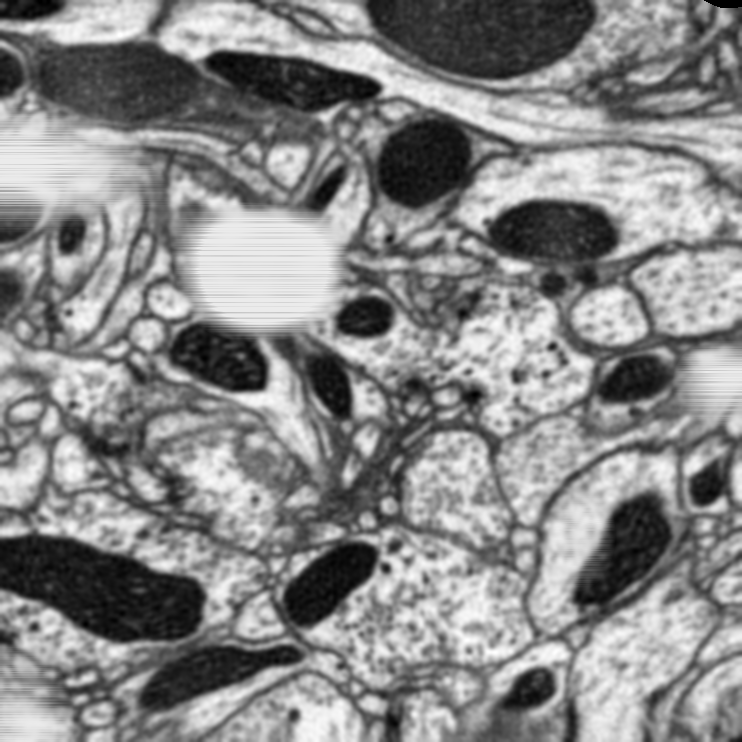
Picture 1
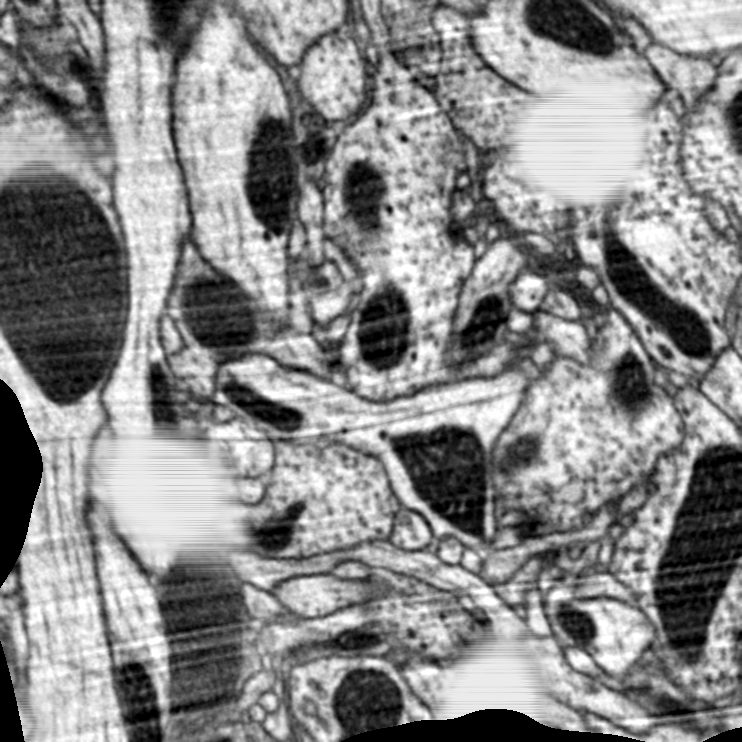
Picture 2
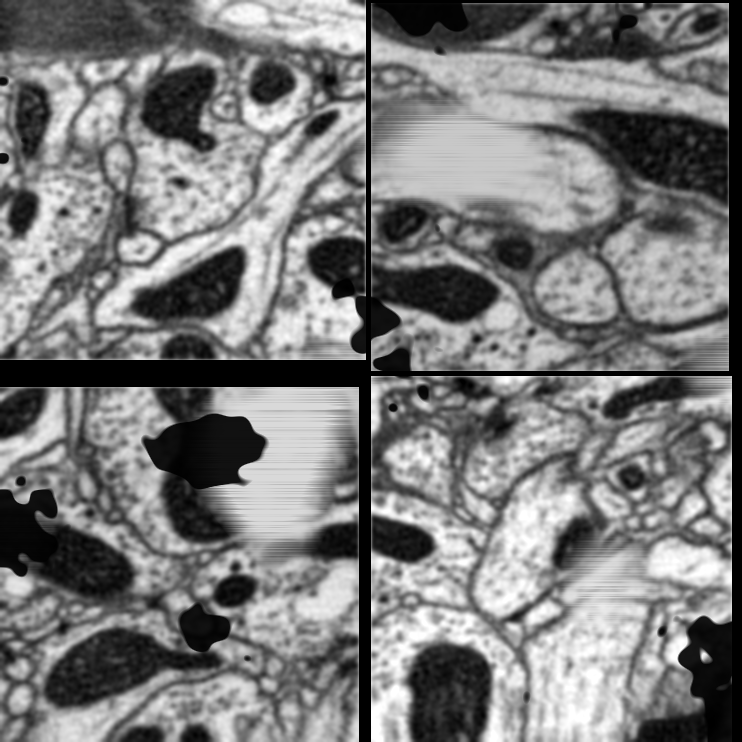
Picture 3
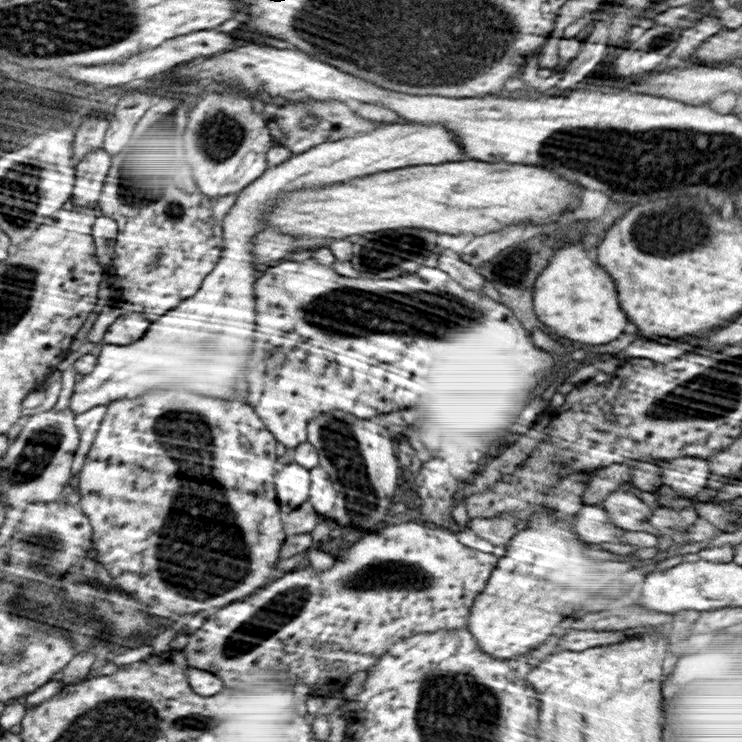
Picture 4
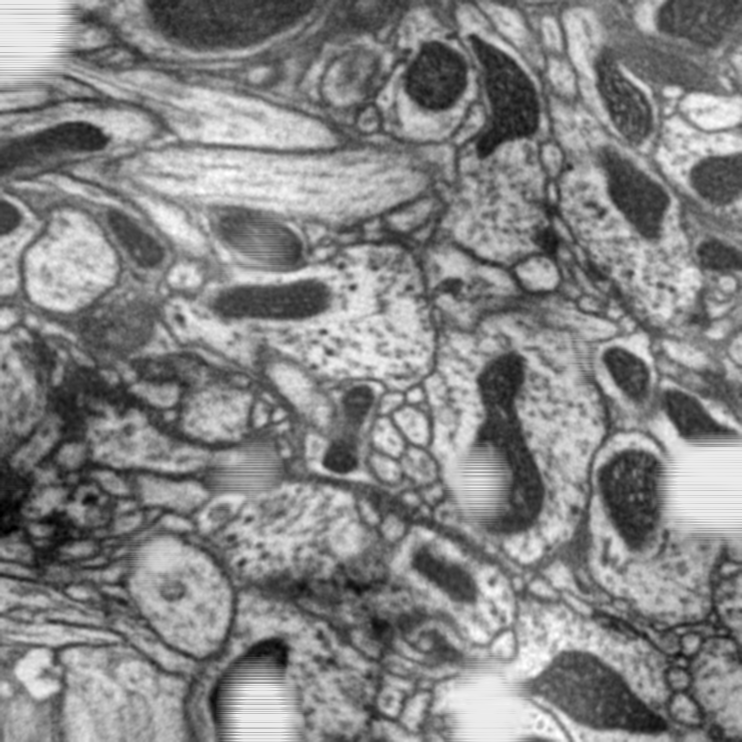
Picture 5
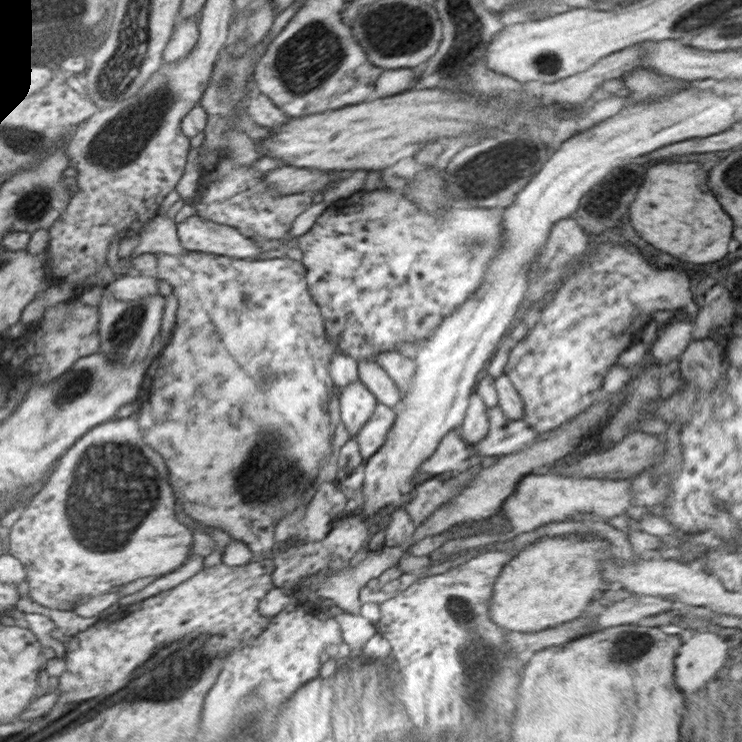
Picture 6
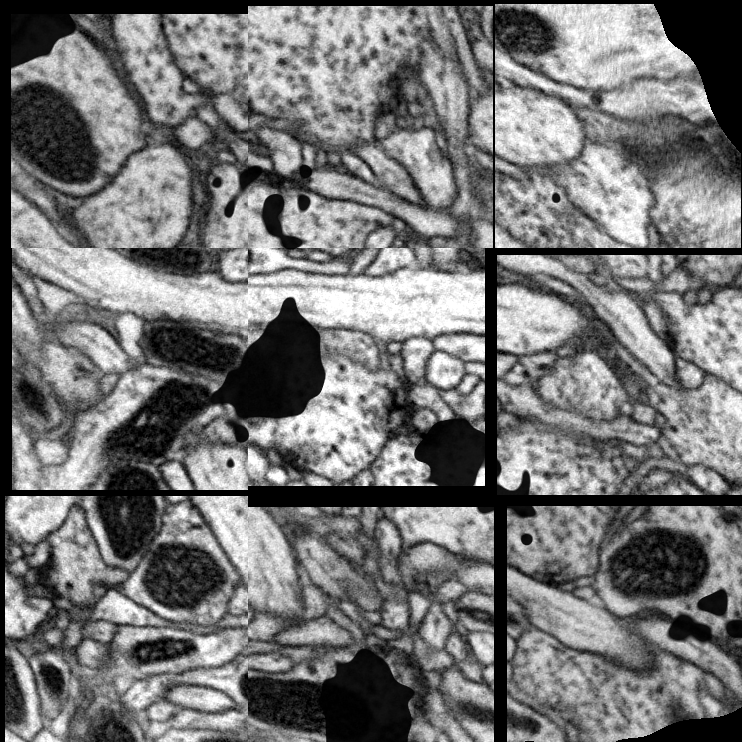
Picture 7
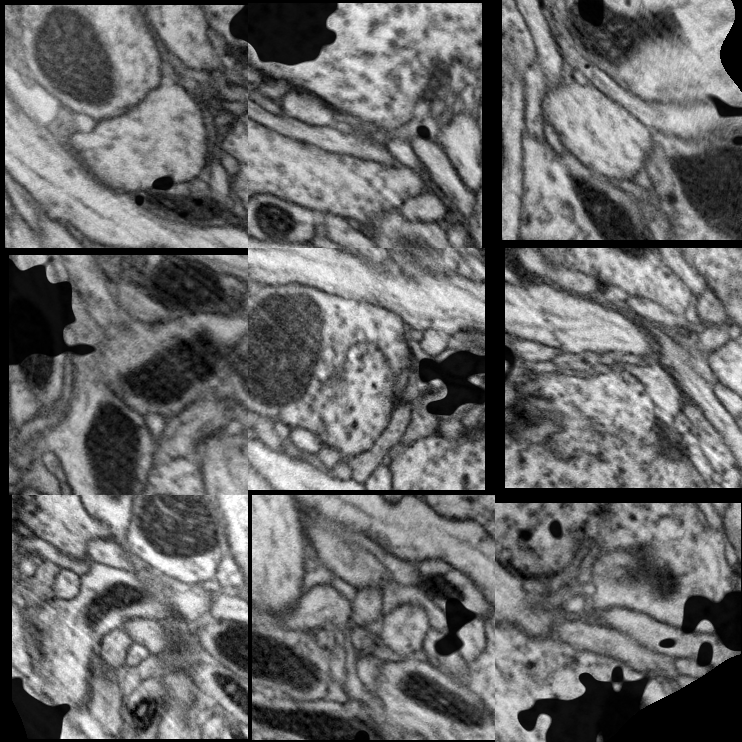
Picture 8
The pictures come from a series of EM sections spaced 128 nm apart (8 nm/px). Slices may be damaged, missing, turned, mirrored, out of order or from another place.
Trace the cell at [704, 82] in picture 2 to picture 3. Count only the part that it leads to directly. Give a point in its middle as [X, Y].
[548, 611]

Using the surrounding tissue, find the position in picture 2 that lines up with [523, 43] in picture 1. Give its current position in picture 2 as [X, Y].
[80, 226]

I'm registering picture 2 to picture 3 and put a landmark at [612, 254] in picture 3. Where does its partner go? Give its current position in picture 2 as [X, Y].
[281, 49]

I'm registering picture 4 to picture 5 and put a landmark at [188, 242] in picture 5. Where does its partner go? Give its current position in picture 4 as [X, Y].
[466, 255]

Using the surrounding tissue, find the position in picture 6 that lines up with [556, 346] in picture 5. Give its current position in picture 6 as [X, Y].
[194, 312]

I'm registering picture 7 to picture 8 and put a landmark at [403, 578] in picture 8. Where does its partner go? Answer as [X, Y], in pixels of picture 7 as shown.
[418, 608]

